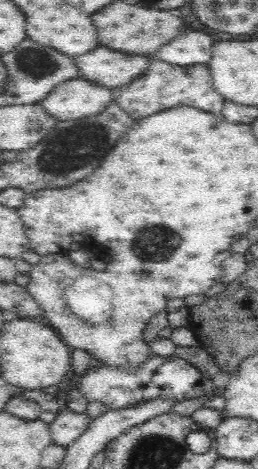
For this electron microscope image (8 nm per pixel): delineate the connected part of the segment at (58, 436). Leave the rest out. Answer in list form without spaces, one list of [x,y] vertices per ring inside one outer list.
[[[72,412],[57,414],[54,420],[49,423],[52,434],[52,442],[67,446],[72,444],[81,434],[87,430],[93,418],[87,412]]]

